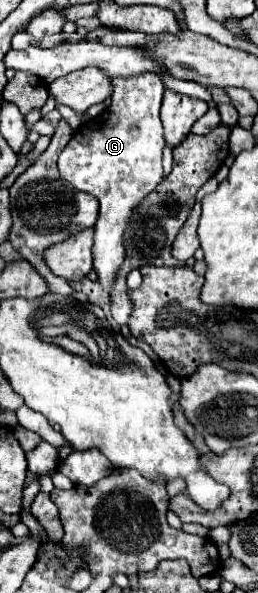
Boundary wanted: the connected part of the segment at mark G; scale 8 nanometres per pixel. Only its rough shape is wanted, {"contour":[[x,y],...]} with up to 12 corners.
{"contour":[[157,74],[113,78],[59,172],[101,208],[93,268],[113,292],[133,208],[163,180]]}

